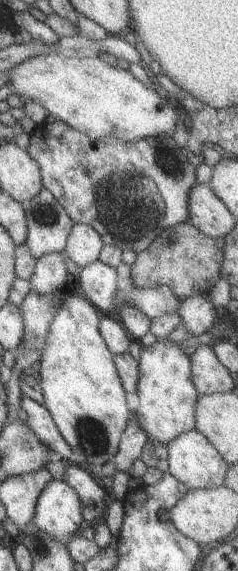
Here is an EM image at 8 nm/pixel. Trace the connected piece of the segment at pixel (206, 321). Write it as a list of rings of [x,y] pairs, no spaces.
[[[209,291],[198,292],[183,299],[176,314],[189,335],[198,335],[206,331],[216,320],[214,309]]]

